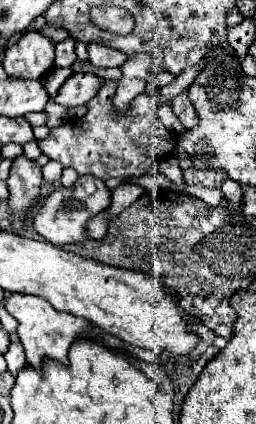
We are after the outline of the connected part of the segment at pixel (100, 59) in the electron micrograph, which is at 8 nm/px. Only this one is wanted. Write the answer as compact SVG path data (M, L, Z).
M88 44L90 62L96 68L120 68L126 60L126 56L120 50L106 48L102 44Z

